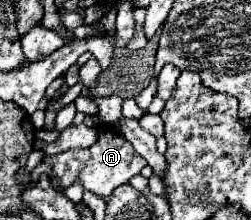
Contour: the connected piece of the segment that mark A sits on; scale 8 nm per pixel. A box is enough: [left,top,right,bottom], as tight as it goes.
[43,124,147,204]

